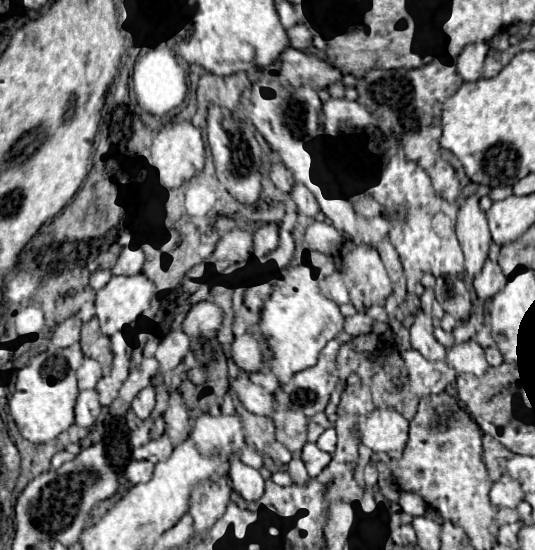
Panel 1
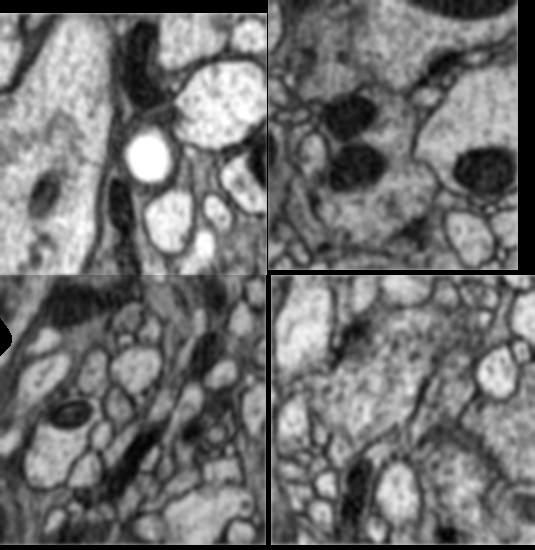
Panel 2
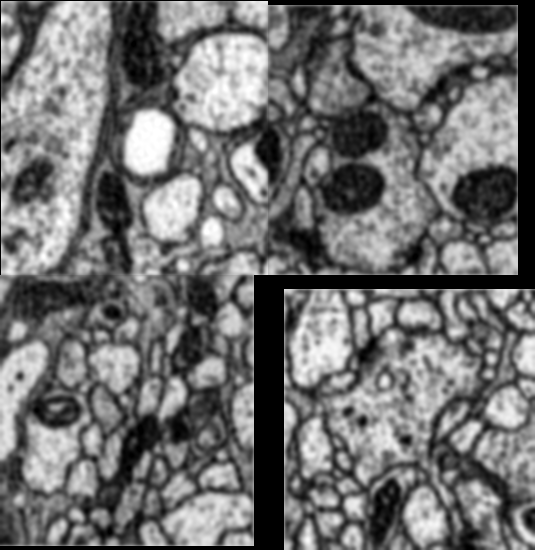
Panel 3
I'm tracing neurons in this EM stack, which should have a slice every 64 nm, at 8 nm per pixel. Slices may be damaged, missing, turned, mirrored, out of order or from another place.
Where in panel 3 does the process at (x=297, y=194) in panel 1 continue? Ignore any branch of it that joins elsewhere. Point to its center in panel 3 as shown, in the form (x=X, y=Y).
(x=275, y=265)

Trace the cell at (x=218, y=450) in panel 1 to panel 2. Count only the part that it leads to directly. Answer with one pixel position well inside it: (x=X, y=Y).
(x=217, y=472)

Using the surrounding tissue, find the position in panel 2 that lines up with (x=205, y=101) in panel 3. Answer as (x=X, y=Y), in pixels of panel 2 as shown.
(x=200, y=121)

